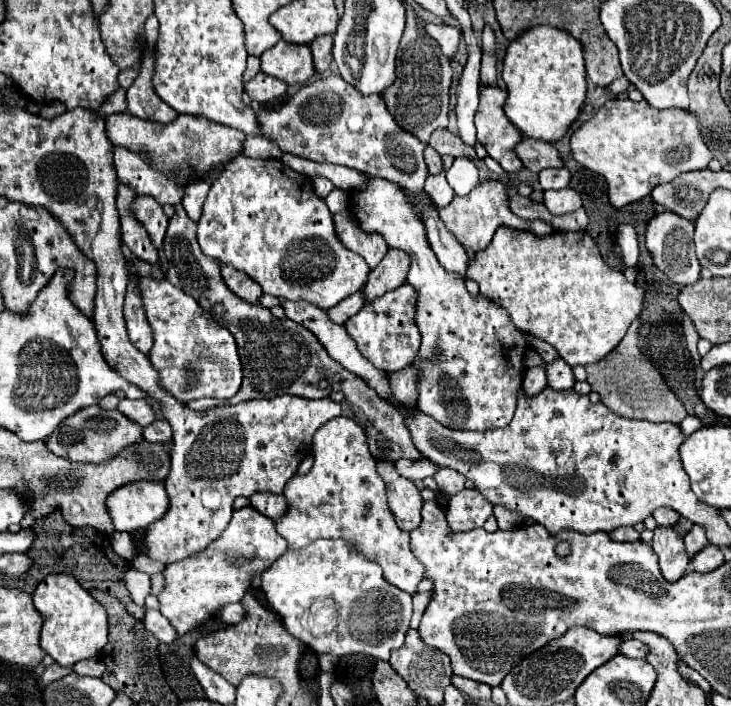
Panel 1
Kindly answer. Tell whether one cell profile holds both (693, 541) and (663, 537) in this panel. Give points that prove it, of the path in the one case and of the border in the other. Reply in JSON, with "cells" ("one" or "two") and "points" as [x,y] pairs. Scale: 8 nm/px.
{"cells":"two","points":[[683,535],[685,549],[688,553],[688,556],[691,559]]}

